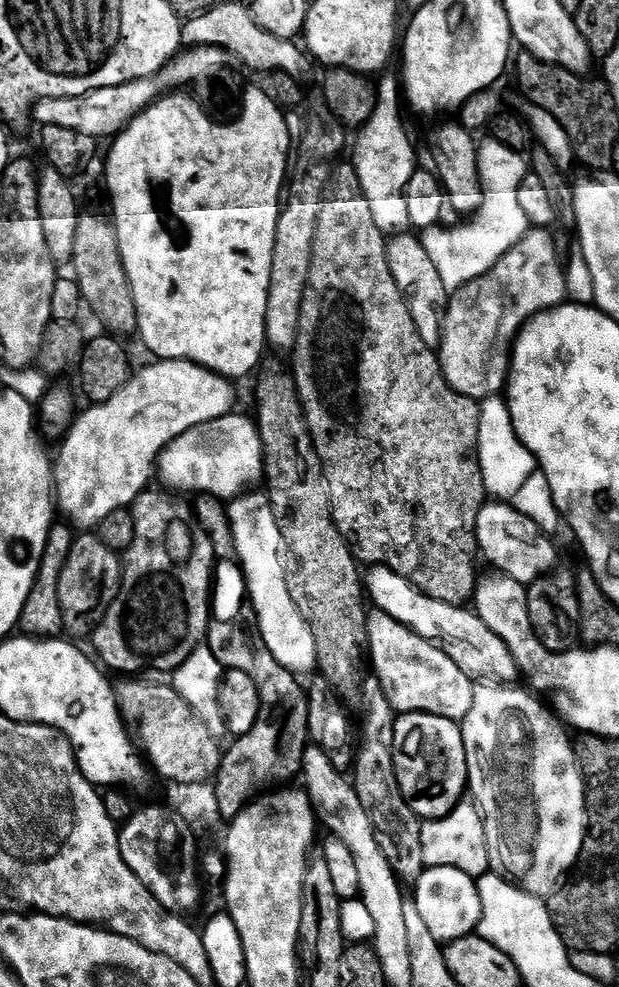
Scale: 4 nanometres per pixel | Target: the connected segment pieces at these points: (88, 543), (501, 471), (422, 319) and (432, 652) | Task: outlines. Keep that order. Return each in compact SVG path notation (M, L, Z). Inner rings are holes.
M80 534L76 537L77 540L73 542L72 549L64 560L64 569L60 572L60 581L54 585L54 591L60 603L65 629L80 636L83 632L88 634L93 631L97 623L96 611L99 610L104 595L119 585L122 560L118 552L116 556L115 550L110 545L103 544L96 534Z
M489 396L479 401L478 458L482 470L485 493L500 502L511 501L512 496L535 474L538 465L534 454L518 438L509 416L507 401L500 396Z
M396 234L387 241L390 274L392 281L404 295L404 301L408 303L408 309L414 318L416 329L420 332L422 342L426 342L429 346L436 346L440 343L442 313L450 299L450 292L449 289L444 289L446 280L440 276L426 250L423 249L421 237L416 234L408 235Z
M372 610L367 613L367 643L366 652L370 657L370 668L376 671L376 680L388 699L392 708L397 708L397 713L425 712L442 718L460 722L472 705L472 694L474 691L473 681L454 662L450 662L448 655L438 646L434 646L426 638L414 634L402 622L390 618L390 614L379 610Z

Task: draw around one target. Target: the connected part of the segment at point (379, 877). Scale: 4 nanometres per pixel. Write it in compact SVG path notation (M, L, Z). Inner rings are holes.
M308 746L304 749L303 776L302 788L308 793L308 799L312 801L315 819L323 827L325 824L332 831L331 835L341 840L353 855L355 869L358 870L358 886L392 884L392 879L397 876L393 862L382 847L381 838L376 833L369 809L364 808L359 801L353 781L345 773L336 769L334 763L330 762L330 758L317 746Z

